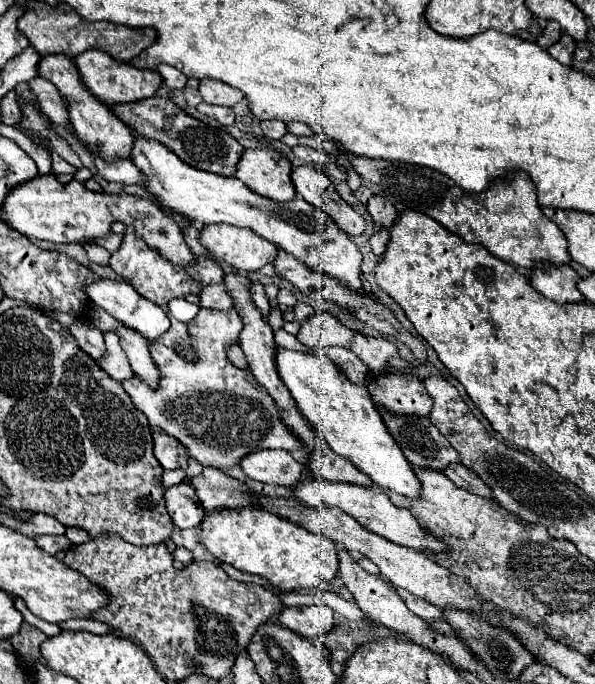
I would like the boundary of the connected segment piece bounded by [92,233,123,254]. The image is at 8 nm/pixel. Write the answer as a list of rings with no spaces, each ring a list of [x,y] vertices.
[[[110,233],[104,237],[94,237],[92,243],[104,245],[113,254],[120,247],[120,239],[123,239],[123,234]]]

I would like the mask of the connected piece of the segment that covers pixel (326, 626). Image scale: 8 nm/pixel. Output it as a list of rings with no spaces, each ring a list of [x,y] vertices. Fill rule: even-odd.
[[[306,605],[306,607],[284,607],[278,615],[278,621],[302,637],[318,637],[326,635],[336,619],[334,611],[326,605]]]

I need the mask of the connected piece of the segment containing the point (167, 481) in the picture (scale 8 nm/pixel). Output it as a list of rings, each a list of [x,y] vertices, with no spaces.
[[[164,471],[164,475],[162,475],[162,487],[168,489],[168,487],[172,487],[176,483],[182,483],[184,479],[186,479],[184,471]]]

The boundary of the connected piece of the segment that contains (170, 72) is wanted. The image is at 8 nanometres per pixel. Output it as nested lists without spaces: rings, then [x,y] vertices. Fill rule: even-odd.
[[[162,63],[162,65],[156,67],[156,71],[162,75],[164,83],[166,83],[170,89],[184,89],[184,85],[186,85],[186,75],[180,73],[176,67]]]

